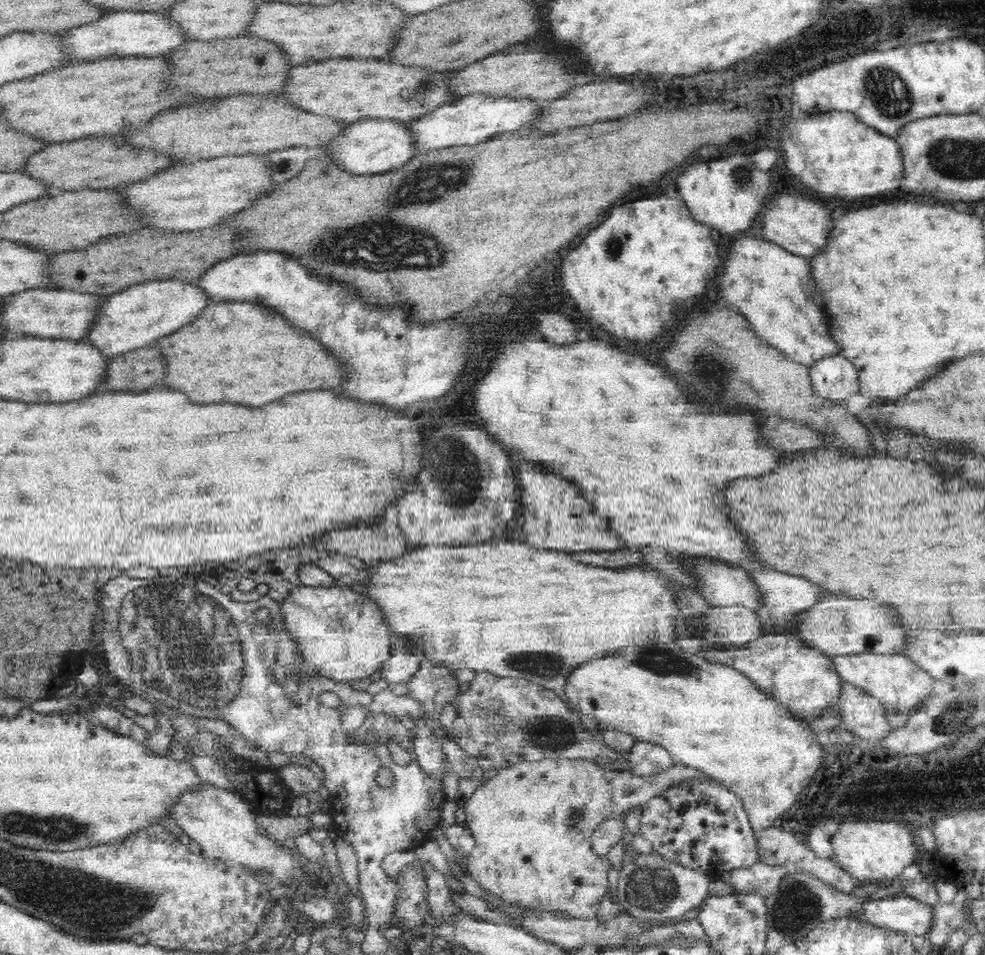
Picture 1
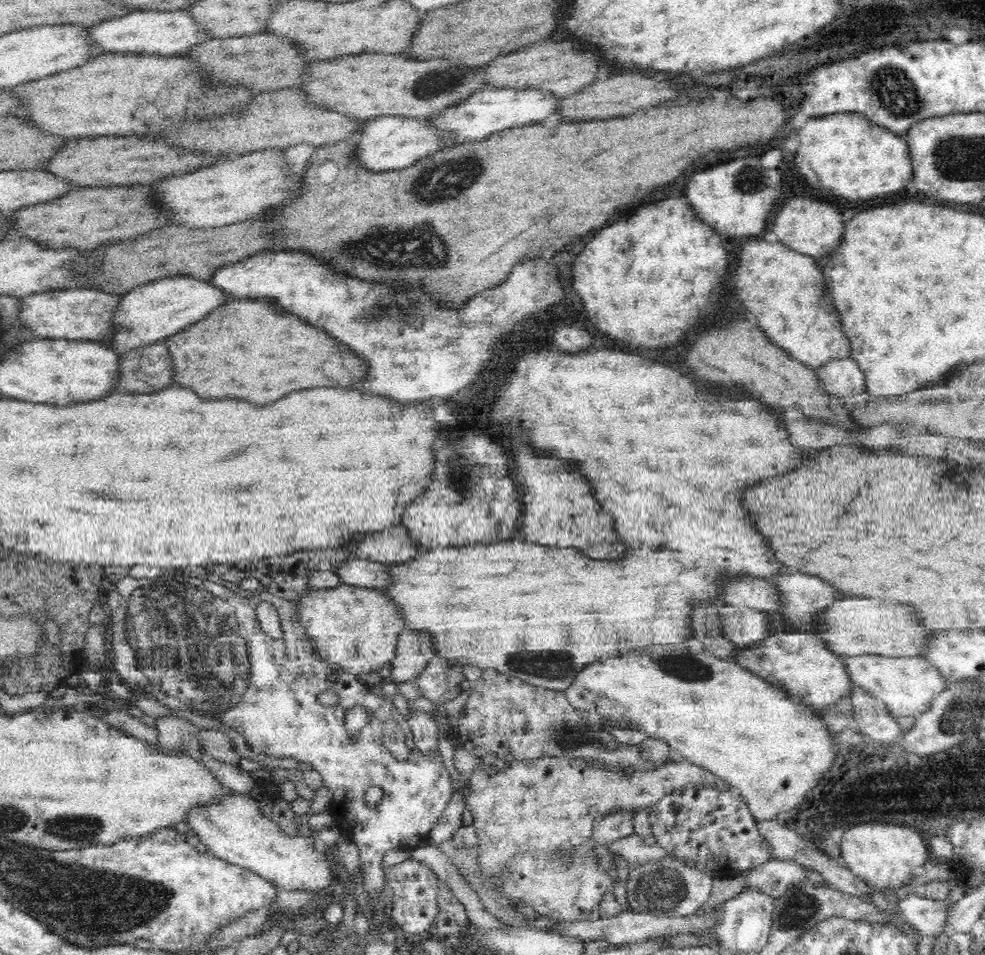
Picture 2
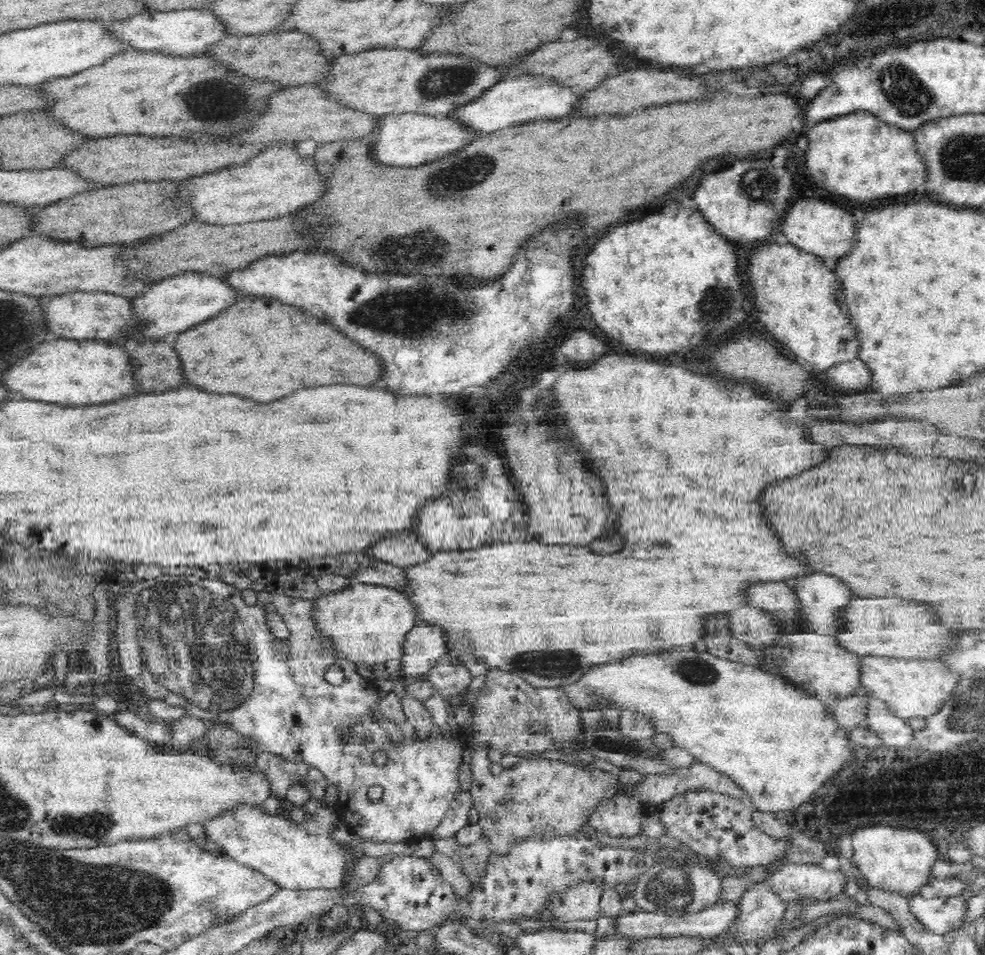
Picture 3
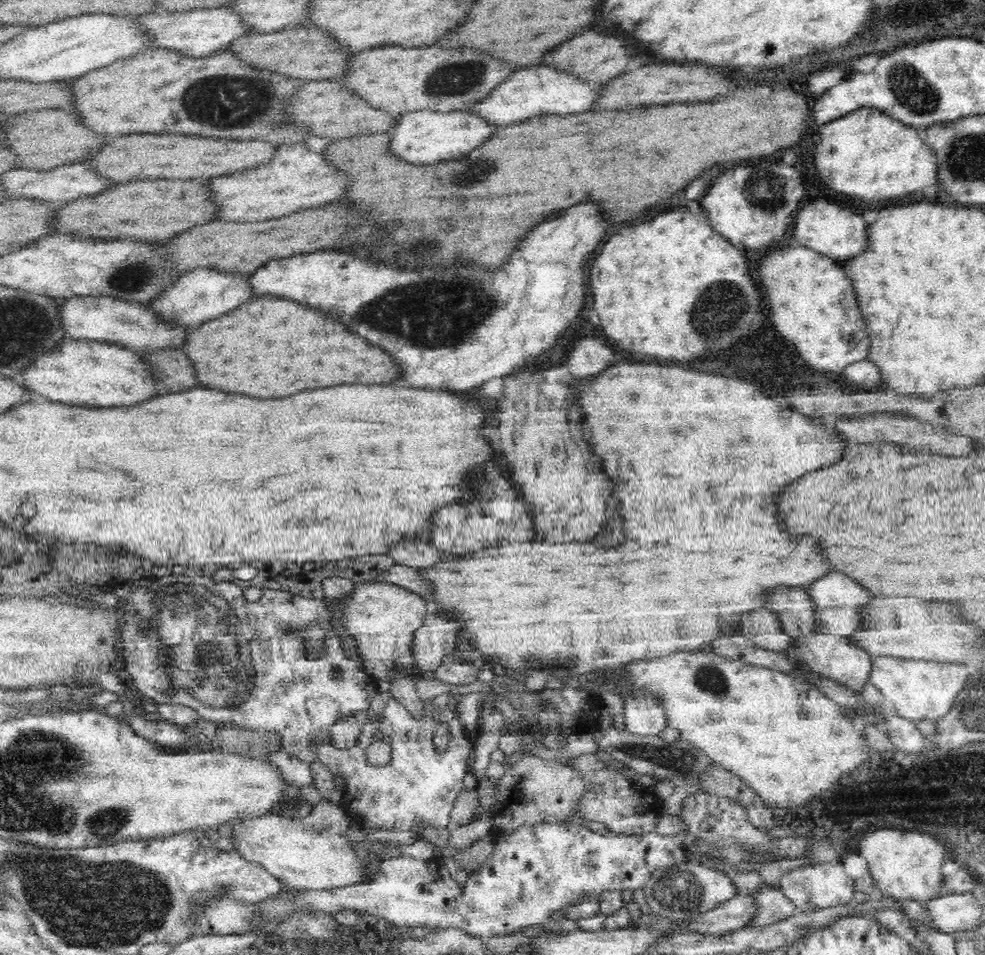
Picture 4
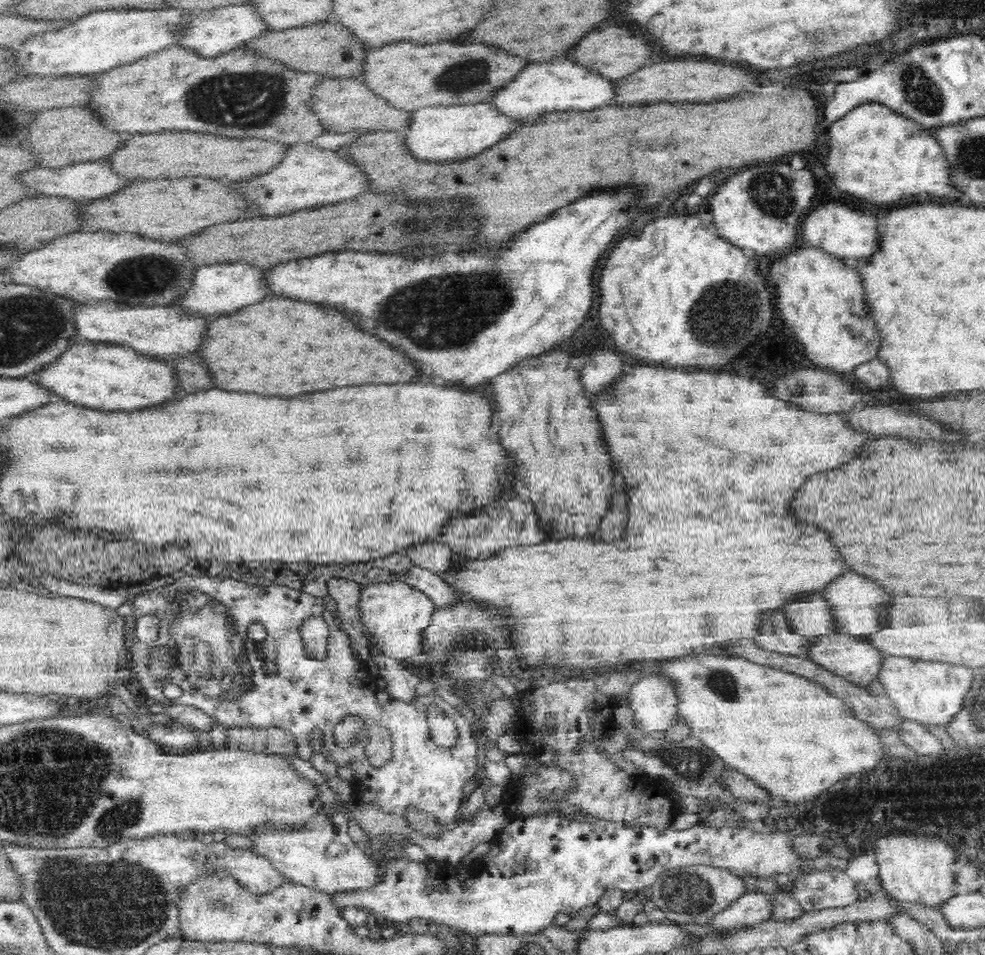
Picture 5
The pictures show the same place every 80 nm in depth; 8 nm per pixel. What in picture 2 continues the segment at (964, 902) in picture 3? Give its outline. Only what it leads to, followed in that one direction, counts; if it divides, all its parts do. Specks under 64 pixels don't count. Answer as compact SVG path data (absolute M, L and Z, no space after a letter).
M916 893L904 896L900 902L900 915L921 936L934 936L939 939L947 928L950 910L957 904L952 900L932 900L920 898Z

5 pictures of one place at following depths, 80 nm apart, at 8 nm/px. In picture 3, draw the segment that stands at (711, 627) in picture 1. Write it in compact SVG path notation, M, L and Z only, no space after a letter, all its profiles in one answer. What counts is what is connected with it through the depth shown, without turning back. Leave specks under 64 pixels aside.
M758 607L739 608L732 610L732 614L730 614L734 637L740 638L752 648L762 651L776 647L776 642L782 635L778 631L774 632L770 619L774 619L774 616Z

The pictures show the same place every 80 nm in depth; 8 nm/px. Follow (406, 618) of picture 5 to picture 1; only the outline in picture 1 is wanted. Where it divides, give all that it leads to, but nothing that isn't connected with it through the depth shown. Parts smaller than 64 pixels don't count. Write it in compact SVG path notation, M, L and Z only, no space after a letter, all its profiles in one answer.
M334 584L331 587L314 587L314 586L300 586L300 588L292 590L288 598L284 598L282 601L282 617L286 621L286 629L292 633L292 637L296 637L296 641L300 643L301 654L304 656L304 664L300 664L298 669L302 667L304 671L308 671L308 675L326 675L334 681L354 681L356 679L360 680L369 676L372 676L374 672L381 670L384 662L388 661L388 658L393 656L393 635L395 634L394 629L390 626L390 623L387 619L387 614L384 613L383 607L380 606L380 603L376 601L375 598L372 598L371 595L360 594L355 590L352 590L352 587L343 587L338 584Z

